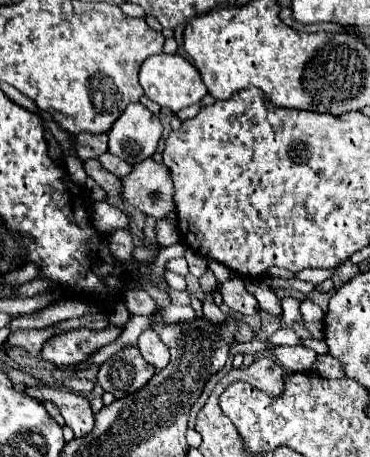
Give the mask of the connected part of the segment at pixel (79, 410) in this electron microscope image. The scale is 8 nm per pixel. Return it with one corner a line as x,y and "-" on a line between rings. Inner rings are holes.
28,387
26,393
40,401
50,399
54,405
58,405
60,413
66,417
66,425
72,427
76,437
84,437
92,431
94,413
92,413
90,403
85,396
52,387

